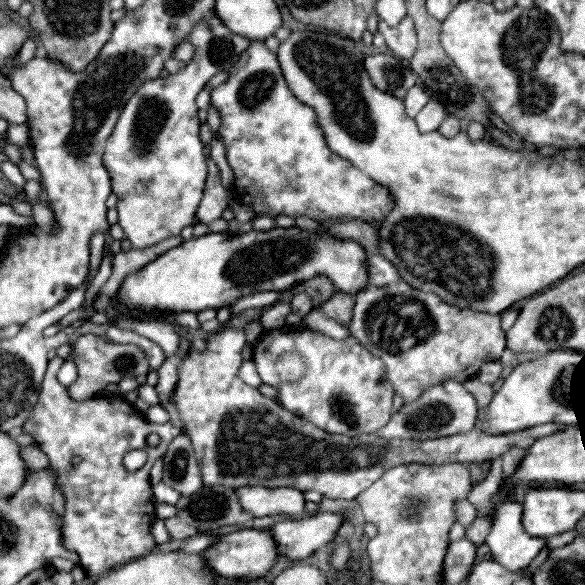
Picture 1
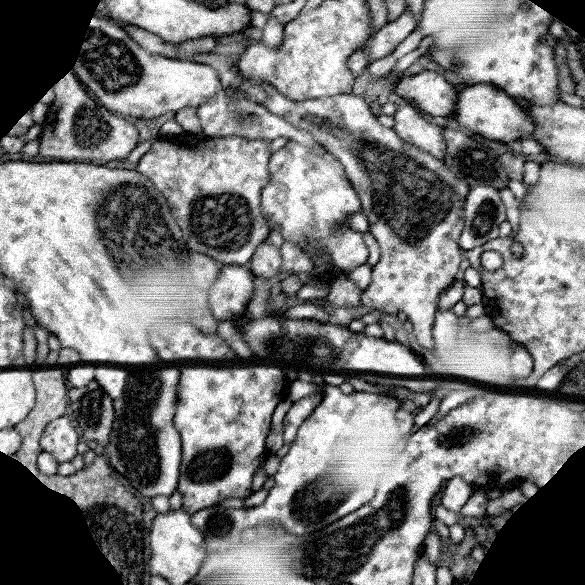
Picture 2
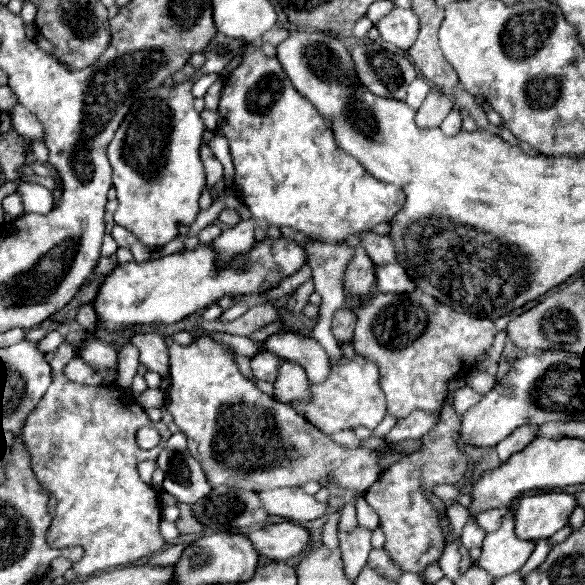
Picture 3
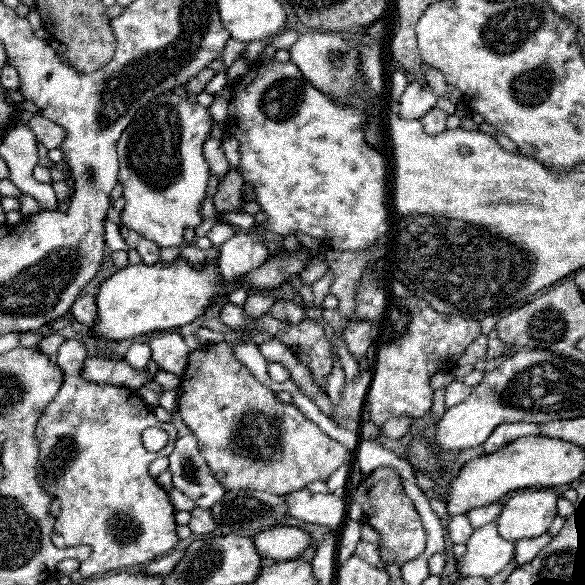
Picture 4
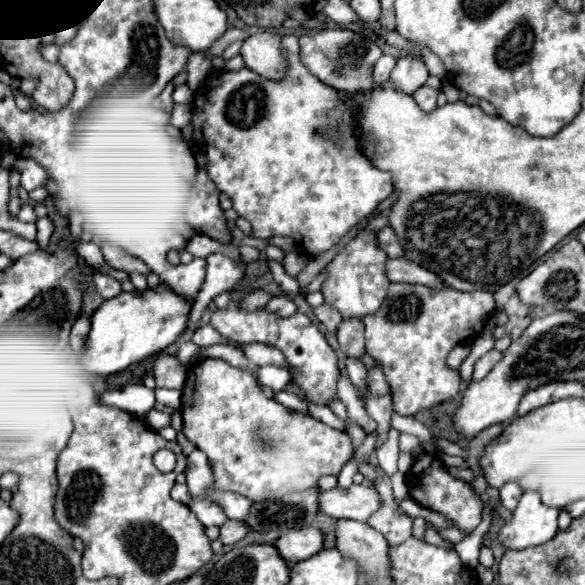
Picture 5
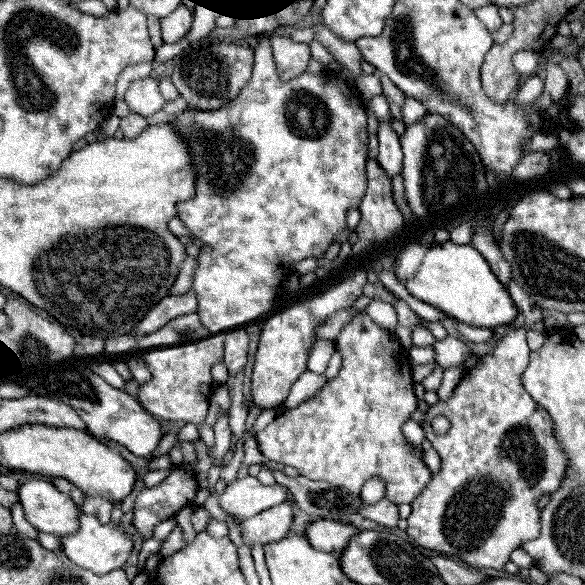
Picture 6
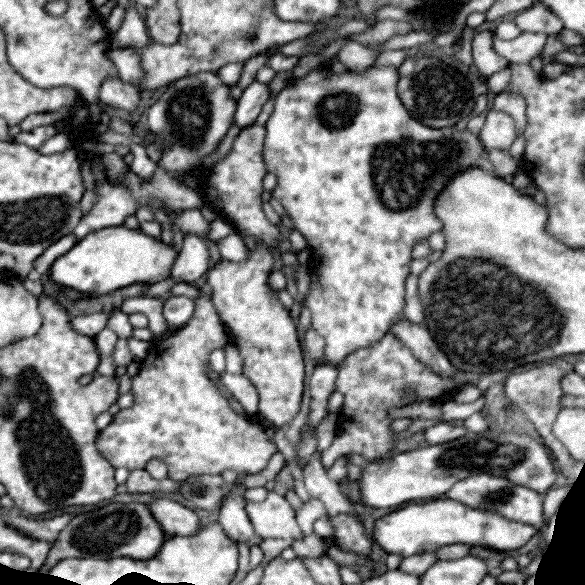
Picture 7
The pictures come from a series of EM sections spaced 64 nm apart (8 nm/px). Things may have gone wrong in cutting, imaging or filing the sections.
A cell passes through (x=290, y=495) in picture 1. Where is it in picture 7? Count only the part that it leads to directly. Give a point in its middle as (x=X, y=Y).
(x=274, y=518)

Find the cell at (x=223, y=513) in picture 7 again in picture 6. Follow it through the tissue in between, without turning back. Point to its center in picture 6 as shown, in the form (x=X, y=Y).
(x=270, y=525)

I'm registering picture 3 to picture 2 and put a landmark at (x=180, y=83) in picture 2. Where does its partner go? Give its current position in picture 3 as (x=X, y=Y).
(x=506, y=412)

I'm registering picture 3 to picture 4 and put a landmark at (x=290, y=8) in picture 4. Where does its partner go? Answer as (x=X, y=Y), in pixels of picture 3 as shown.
(x=278, y=7)

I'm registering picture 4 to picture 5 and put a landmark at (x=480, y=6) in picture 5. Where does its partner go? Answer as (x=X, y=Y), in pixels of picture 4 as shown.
(x=505, y=36)

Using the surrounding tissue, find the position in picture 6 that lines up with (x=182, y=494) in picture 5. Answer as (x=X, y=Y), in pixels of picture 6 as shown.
(x=429, y=466)

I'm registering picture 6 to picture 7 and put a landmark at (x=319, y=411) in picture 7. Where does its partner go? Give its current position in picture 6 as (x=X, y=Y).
(x=231, y=390)

